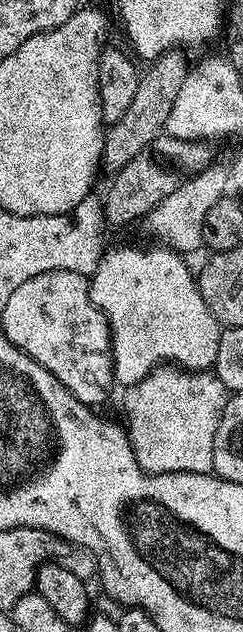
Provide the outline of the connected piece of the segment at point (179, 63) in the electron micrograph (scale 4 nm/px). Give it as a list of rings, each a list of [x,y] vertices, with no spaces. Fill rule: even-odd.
[[[177,50],[166,51],[151,62],[154,64],[147,71],[141,72],[132,105],[128,105],[128,113],[124,113],[119,123],[109,124],[105,132],[100,164],[103,172],[117,173],[124,169],[124,165],[128,165],[128,161],[135,159],[141,151],[147,150],[165,128],[168,113],[171,112],[176,93],[180,93],[180,85],[184,85],[188,70],[188,63],[178,55],[181,54]]]

